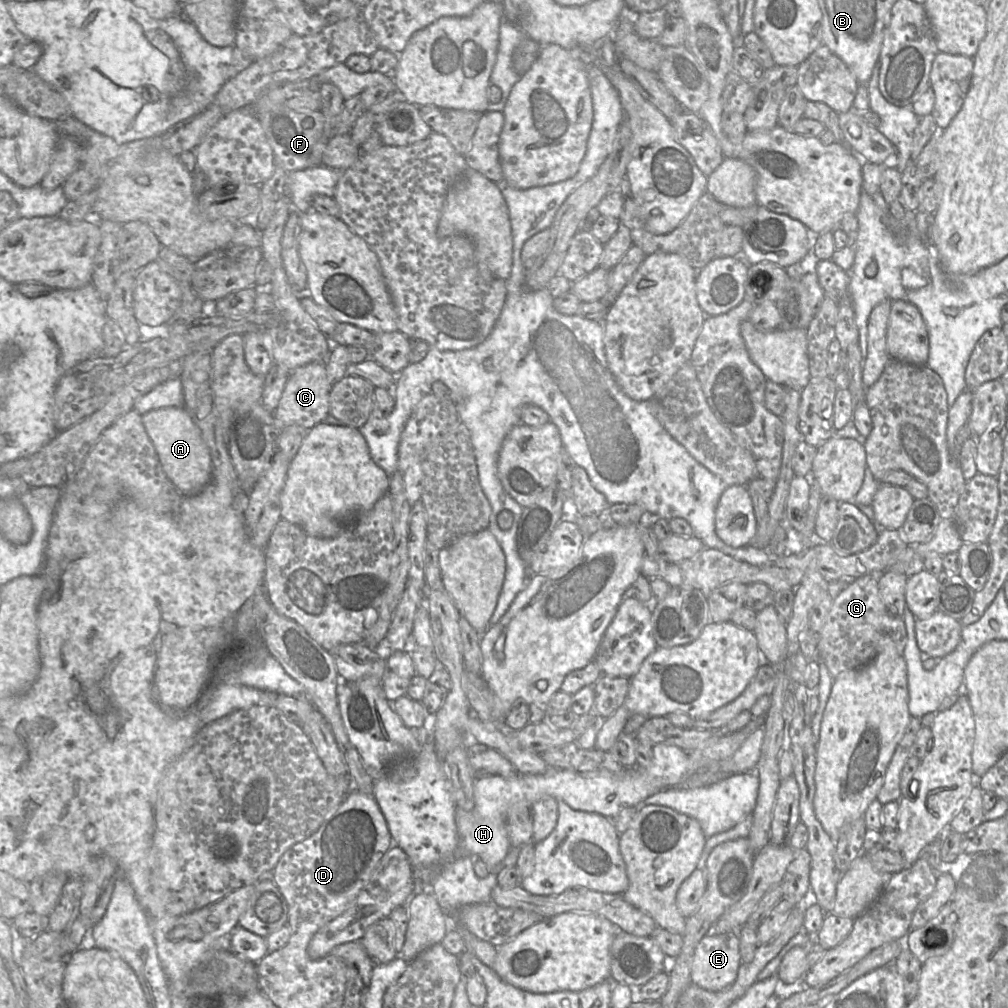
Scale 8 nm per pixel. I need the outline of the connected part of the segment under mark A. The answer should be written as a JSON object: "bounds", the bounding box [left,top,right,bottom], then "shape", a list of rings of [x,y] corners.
{"bounds":[142,405,212,495],"shape":[[[184,405],[150,410],[142,415],[142,422],[154,445],[165,474],[179,492],[183,495],[194,495],[204,489],[212,478],[211,454],[203,439],[201,430],[192,420]]]}

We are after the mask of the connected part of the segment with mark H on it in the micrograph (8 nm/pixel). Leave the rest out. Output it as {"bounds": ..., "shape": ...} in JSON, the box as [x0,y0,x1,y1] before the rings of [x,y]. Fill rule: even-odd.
{"bounds":[455,727,764,873],"shape":[[[759,727],[732,757],[710,765],[707,769],[701,769],[702,764],[692,761],[689,752],[677,746],[659,743],[652,747],[653,759],[649,766],[625,767],[614,776],[583,777],[569,770],[550,768],[546,773],[539,775],[519,773],[512,778],[499,775],[476,778],[473,788],[473,809],[465,811],[455,808],[461,854],[479,856],[486,863],[489,873],[495,872],[511,847],[507,833],[507,817],[515,805],[532,805],[543,797],[551,796],[563,800],[574,810],[613,816],[627,807],[639,808],[646,798],[662,790],[680,787],[686,778],[698,771],[719,771],[725,775],[755,771],[760,760],[764,737],[764,728]]]}

